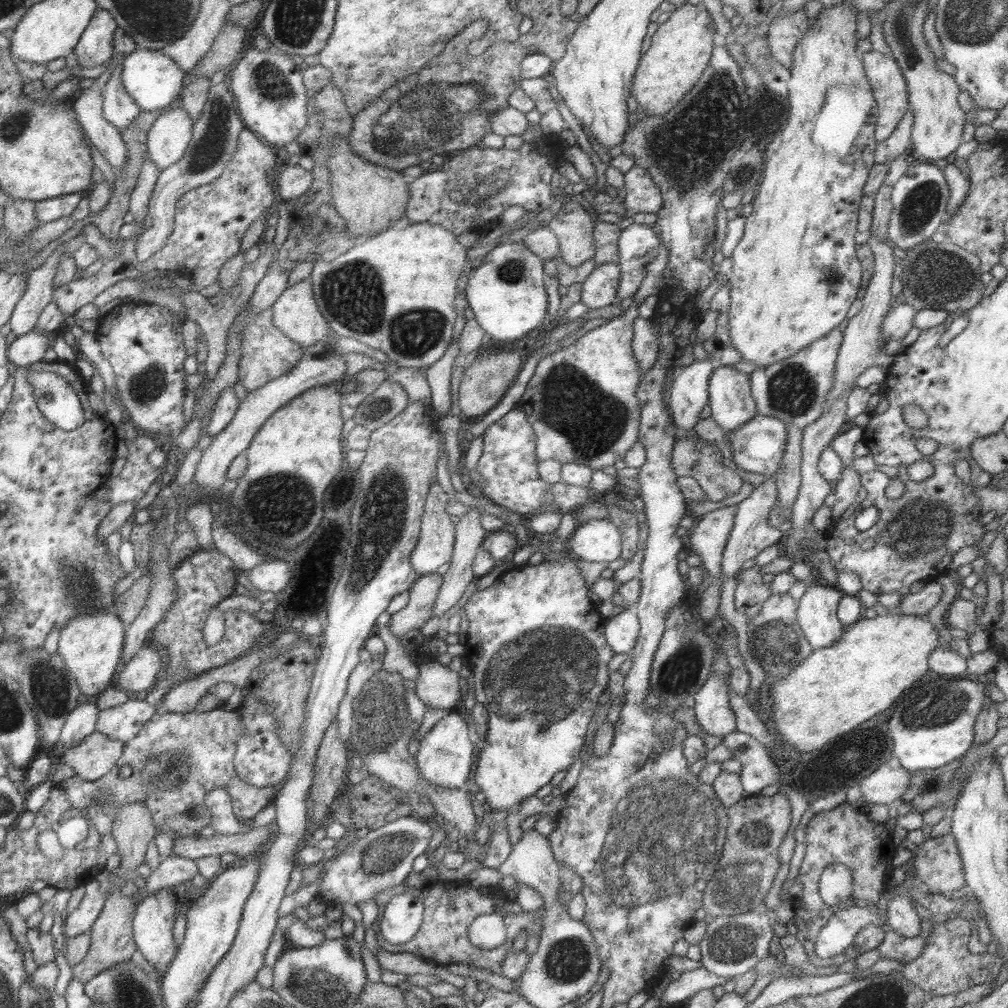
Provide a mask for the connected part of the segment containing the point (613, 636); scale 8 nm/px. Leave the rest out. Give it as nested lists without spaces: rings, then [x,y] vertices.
[[[621,609],[617,616],[607,620],[603,630],[605,641],[614,654],[630,653],[639,631],[634,609]]]

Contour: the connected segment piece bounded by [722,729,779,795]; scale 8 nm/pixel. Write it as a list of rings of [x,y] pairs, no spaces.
[[[733,729],[722,735],[722,745],[729,749],[731,758],[741,763],[739,779],[747,794],[757,793],[769,784],[779,784],[779,770],[774,760],[755,737]]]

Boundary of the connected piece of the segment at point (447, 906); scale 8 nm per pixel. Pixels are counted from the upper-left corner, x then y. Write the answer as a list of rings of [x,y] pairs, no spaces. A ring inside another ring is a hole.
[[[465,877],[459,881],[438,879],[427,889],[415,889],[405,884],[386,888],[384,892],[378,892],[374,896],[374,901],[380,912],[378,918],[375,919],[375,922],[372,924],[376,942],[380,948],[387,952],[408,952],[423,961],[432,961],[437,964],[444,964],[448,961],[451,963],[467,964],[469,967],[481,970],[483,976],[486,974],[499,973],[498,966],[501,965],[504,956],[511,950],[511,942],[514,938],[520,936],[526,937],[528,934],[538,936],[540,920],[542,919],[542,908],[535,912],[521,911],[517,915],[505,915],[502,918],[506,928],[506,937],[503,944],[492,949],[479,948],[473,946],[467,940],[466,932],[468,925],[471,924],[472,921],[471,916],[475,916],[475,912],[495,913],[495,905],[499,906],[497,912],[500,912],[500,906],[505,902],[504,896],[506,892],[499,886],[499,883],[490,885],[487,890],[488,894],[481,896],[481,894],[478,894],[477,889],[467,884]],[[402,892],[413,892],[413,894],[417,895],[417,898],[424,904],[422,923],[417,929],[416,934],[405,942],[405,944],[391,944],[382,937],[379,931],[380,917],[386,902],[393,895],[401,894]]]

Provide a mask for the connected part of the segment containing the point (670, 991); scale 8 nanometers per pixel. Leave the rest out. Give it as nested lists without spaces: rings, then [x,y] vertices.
[[[704,967],[687,970],[681,972],[681,976],[677,980],[670,980],[667,988],[662,992],[660,1000],[667,1004],[682,1006],[695,994],[718,985],[724,985],[725,982],[726,979],[723,976],[711,974]]]

